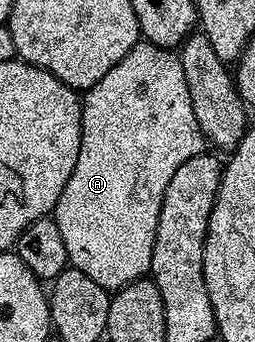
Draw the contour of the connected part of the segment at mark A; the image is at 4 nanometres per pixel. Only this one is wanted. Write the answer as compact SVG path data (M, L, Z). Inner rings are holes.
M139 41L132 49L128 49L128 53L124 53L124 57L120 57L120 61L116 61L116 65L112 65L112 69L108 69L108 73L104 73L104 77L100 77L100 81L96 81L96 85L92 85L84 92L81 101L80 157L76 157L76 169L72 169L72 177L68 177L68 185L64 185L64 193L60 193L60 201L56 201L52 218L60 229L60 237L64 237L64 249L68 249L70 258L69 266L75 267L80 273L85 273L87 277L92 277L96 285L113 293L132 281L150 275L152 249L156 241L156 225L160 221L160 205L164 201L164 189L168 189L168 181L172 181L176 169L180 169L180 165L184 165L188 157L203 154L207 150L208 143L197 123L196 113L193 112L193 101L184 79L184 68L179 56L168 47L158 47L155 43Z

